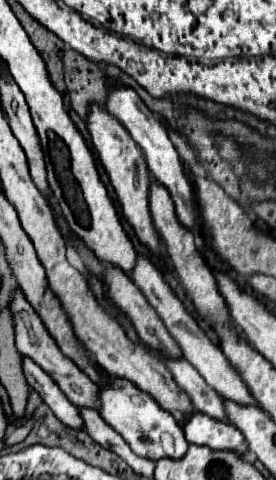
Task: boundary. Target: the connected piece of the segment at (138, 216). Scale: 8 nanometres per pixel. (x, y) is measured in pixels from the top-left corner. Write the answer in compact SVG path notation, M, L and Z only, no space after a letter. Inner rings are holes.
M93 104L91 110L89 110L87 128L89 128L89 134L91 134L93 146L99 154L99 160L101 160L103 168L107 170L107 174L111 178L111 184L117 192L117 198L121 202L121 208L123 208L123 214L125 214L127 222L135 228L135 234L139 236L141 244L149 246L149 250L153 254L161 254L161 240L159 240L159 236L153 228L151 214L149 214L149 204L147 204L147 190L149 190L151 176L149 176L143 154L139 152L133 138L125 132L125 128L121 128L121 122L107 116L107 112L97 104Z

